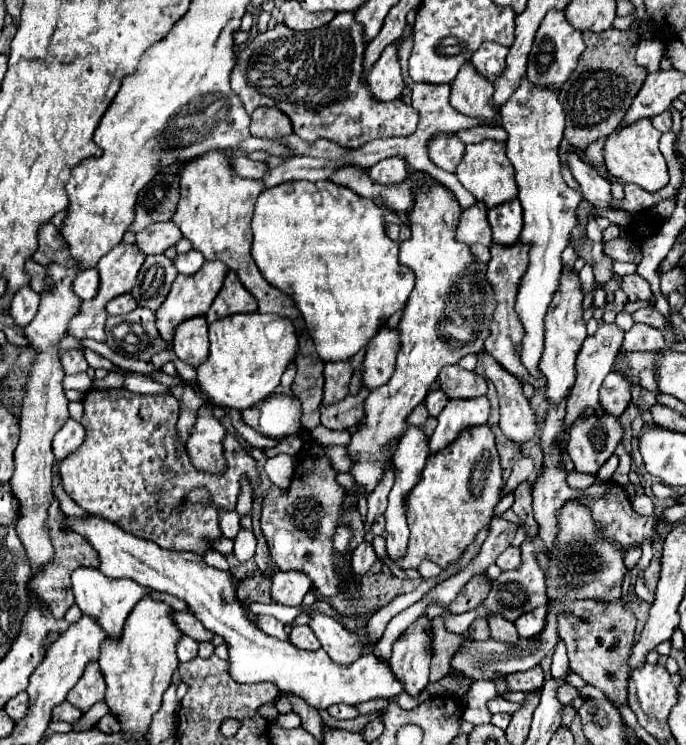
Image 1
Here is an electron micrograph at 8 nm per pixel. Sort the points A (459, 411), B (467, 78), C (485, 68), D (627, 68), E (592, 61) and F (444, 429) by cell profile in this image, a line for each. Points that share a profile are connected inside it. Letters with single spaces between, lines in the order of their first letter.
A F
B
C
D E

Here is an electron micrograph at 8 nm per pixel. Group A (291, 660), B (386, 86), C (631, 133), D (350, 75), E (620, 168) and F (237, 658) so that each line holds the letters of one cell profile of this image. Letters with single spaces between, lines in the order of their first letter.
A F
B
C E
D

